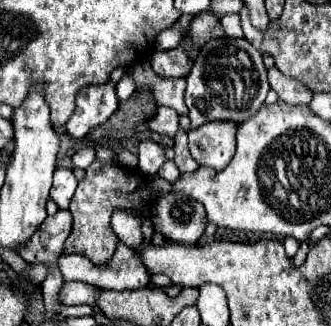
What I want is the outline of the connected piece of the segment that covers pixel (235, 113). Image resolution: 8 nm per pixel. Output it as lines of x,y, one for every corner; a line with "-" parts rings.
219,38
209,40
197,56
191,72
187,74
185,104
189,108
191,126
199,128
213,120
243,122
255,116
269,92
267,70
261,54
245,38

